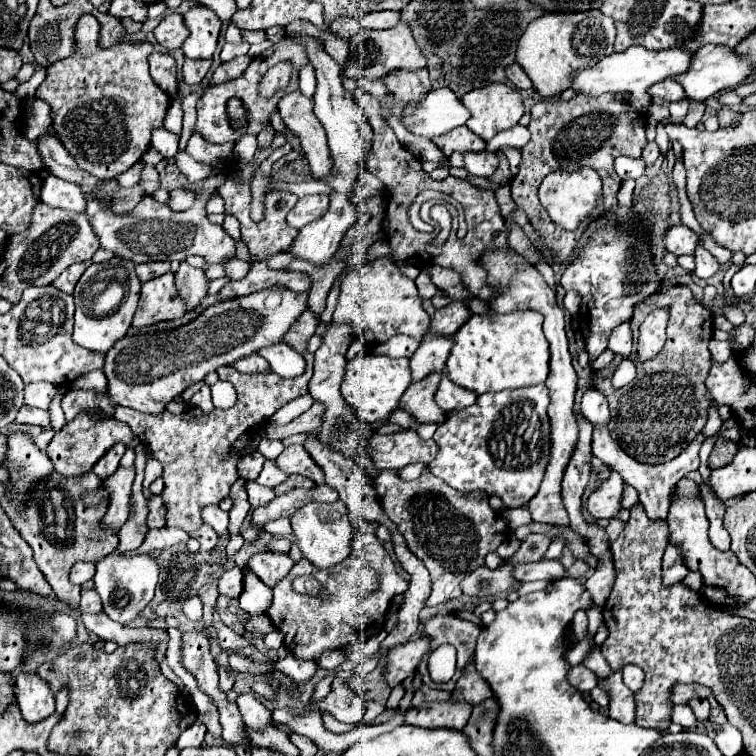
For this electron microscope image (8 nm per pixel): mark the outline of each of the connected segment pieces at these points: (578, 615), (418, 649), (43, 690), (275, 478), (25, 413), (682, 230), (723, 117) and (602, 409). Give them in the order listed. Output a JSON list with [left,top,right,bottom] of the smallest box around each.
[[571,610,588,640],[387,637,429,687],[17,673,55,723],[257,459,283,487],[17,407,49,427],[665,225,697,255],[717,107,741,129],[581,389,609,427]]

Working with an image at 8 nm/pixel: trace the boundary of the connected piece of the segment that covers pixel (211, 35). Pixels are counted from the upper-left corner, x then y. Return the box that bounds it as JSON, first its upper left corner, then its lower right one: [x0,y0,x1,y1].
[183,5,221,59]

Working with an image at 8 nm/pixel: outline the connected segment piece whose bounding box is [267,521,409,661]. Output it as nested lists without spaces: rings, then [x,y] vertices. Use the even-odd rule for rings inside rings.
[[[367,521],[361,529],[357,529],[351,543],[351,553],[343,563],[335,567],[319,569],[319,567],[311,567],[307,559],[301,559],[299,563],[293,565],[289,575],[285,575],[273,587],[273,603],[267,609],[267,617],[285,635],[285,647],[295,657],[317,661],[321,653],[327,649],[329,651],[343,649],[355,641],[373,637],[375,633],[379,633],[379,629],[385,623],[385,615],[391,607],[391,599],[397,593],[407,591],[409,583],[395,571],[393,559],[383,547],[383,541],[375,535],[377,527],[379,523]],[[362,569],[373,569],[379,573],[379,587],[373,593],[367,593],[365,597],[361,597]],[[383,571],[387,571],[387,577],[383,575]],[[315,579],[319,579],[319,583],[323,585],[325,597],[315,595],[319,593],[319,583]],[[291,581],[293,581],[293,587],[291,587]]]

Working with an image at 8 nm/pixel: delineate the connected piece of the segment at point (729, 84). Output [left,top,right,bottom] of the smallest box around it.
[671,45,751,101]

